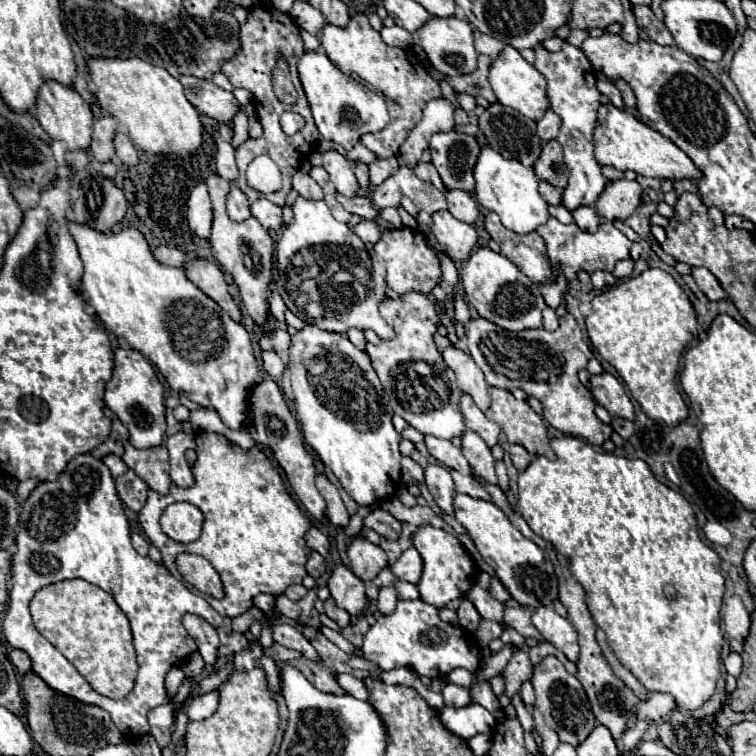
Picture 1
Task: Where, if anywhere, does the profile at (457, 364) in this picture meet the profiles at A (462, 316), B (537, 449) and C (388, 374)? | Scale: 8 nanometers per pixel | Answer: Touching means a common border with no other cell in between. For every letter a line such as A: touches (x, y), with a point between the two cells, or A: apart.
A: apart
B: touches (490, 399)
C: touches (453, 372)

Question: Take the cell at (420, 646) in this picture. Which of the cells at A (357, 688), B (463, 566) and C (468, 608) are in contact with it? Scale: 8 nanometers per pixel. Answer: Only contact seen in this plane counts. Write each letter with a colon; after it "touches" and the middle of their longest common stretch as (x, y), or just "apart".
A: apart
B: touches (427, 602)
C: touches (465, 630)

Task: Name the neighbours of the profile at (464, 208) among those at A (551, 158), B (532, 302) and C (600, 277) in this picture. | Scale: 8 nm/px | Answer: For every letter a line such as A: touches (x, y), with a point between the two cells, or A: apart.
A: apart
B: apart
C: apart

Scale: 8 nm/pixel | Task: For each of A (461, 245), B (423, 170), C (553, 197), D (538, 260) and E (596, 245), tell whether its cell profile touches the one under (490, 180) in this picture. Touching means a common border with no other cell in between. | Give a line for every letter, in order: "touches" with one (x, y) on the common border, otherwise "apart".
A: apart
B: apart
C: touches (541, 194)
D: touches (508, 227)
E: touches (541, 224)

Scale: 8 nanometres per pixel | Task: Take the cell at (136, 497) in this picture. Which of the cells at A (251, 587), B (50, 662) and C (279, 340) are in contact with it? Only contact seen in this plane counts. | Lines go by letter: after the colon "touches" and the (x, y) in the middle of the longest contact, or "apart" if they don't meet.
A: touches (145, 502)
B: touches (118, 495)
C: apart

